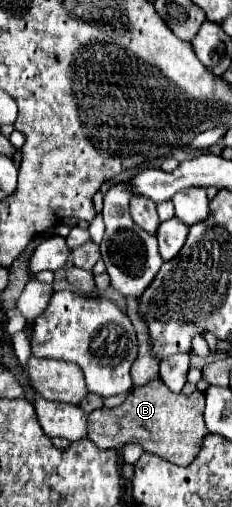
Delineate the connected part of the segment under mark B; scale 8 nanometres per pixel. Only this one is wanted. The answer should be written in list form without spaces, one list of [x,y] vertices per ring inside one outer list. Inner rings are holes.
[[[160,377],[148,385],[136,387],[124,399],[124,417],[116,415],[114,409],[96,409],[88,415],[88,439],[100,449],[120,449],[126,443],[138,443],[144,451],[154,453],[174,465],[190,465],[198,455],[204,437],[210,433],[204,425],[204,393],[194,391],[192,395],[172,393]]]

